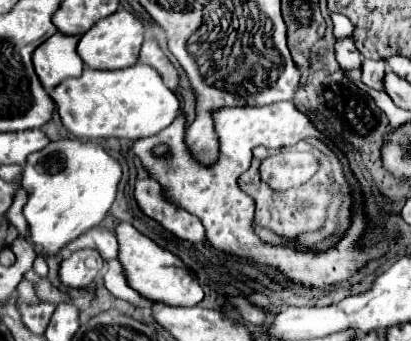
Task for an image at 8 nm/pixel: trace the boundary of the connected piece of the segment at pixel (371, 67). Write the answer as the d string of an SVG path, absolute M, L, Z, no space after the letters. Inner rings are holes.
M369 61L361 63L361 81L373 89L383 89L381 81L385 77L385 61Z

